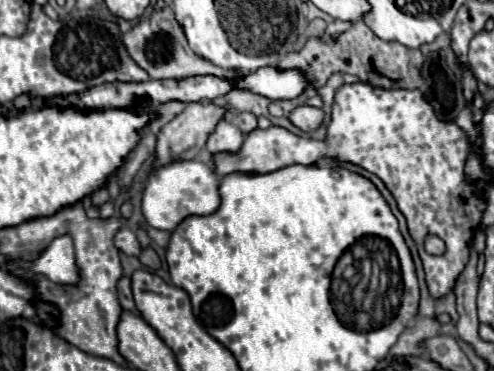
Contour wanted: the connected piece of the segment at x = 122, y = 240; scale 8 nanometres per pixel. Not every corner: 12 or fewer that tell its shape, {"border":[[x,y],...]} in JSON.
{"border":[[128,227],[116,233],[114,245],[122,253],[140,255],[136,235]]}

